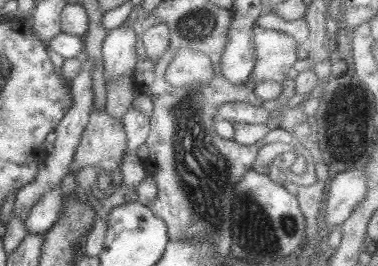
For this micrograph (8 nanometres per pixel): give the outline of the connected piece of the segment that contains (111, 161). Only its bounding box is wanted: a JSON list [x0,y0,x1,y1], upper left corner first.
[71,108,129,174]

